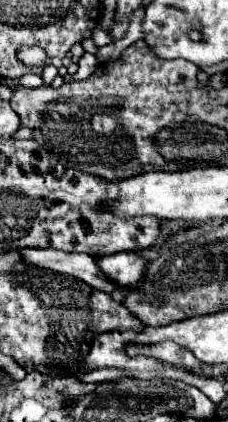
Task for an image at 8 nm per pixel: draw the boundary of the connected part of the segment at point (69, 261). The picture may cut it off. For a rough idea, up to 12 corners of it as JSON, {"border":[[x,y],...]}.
{"border":[[23,249],[23,263],[73,275],[111,293],[119,289],[95,257],[55,249]]}

